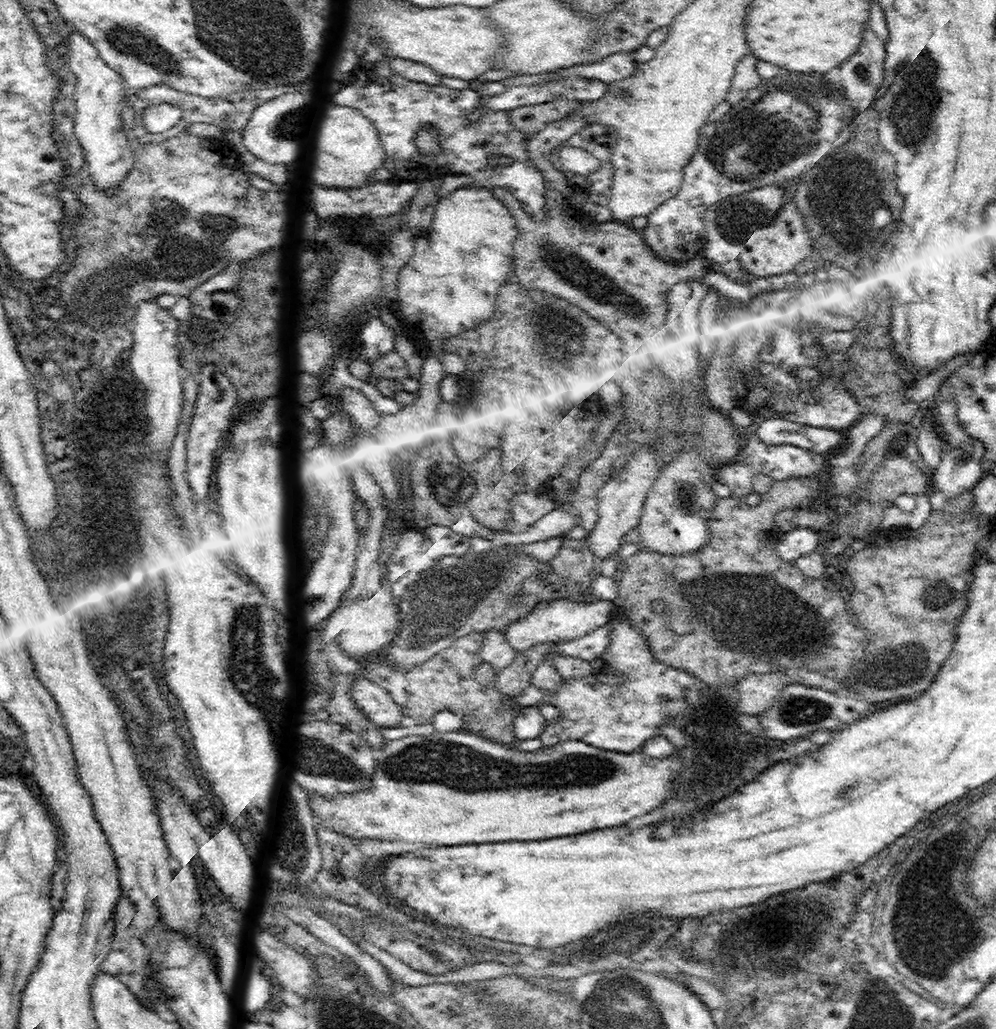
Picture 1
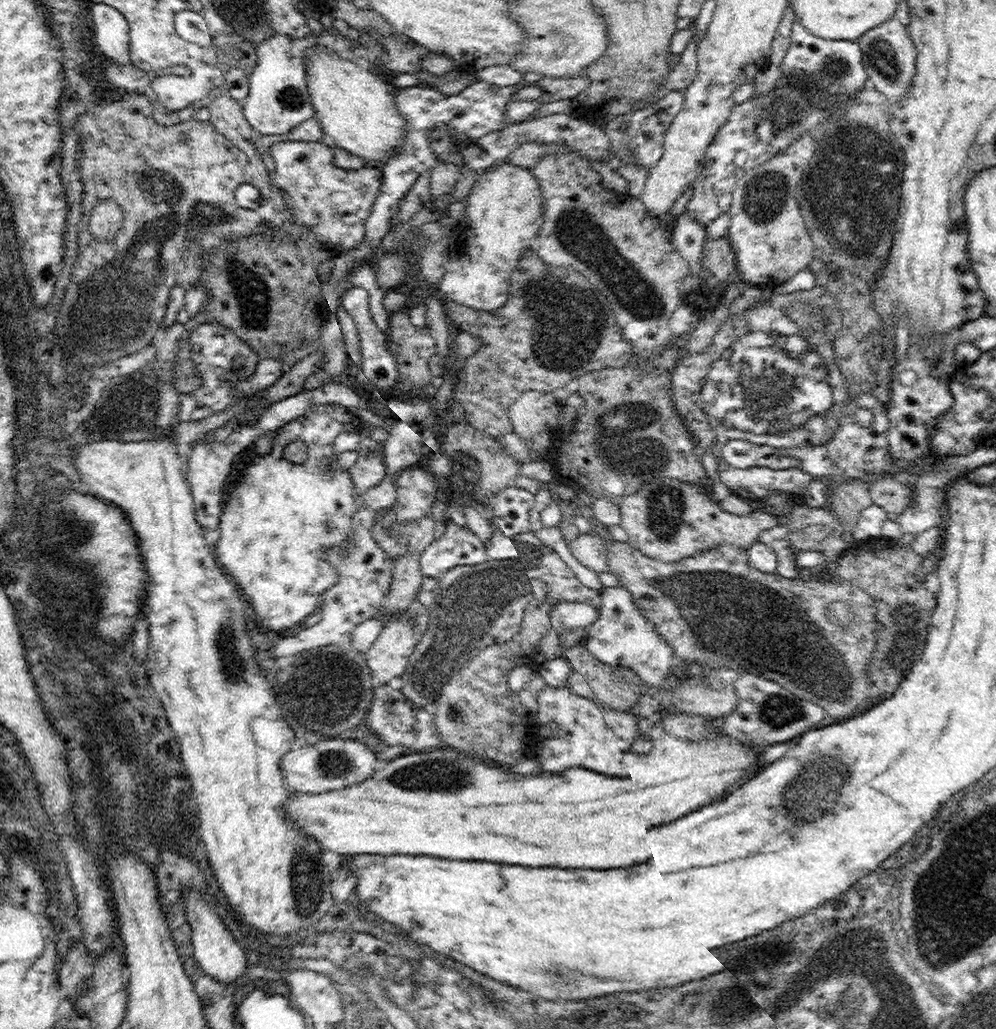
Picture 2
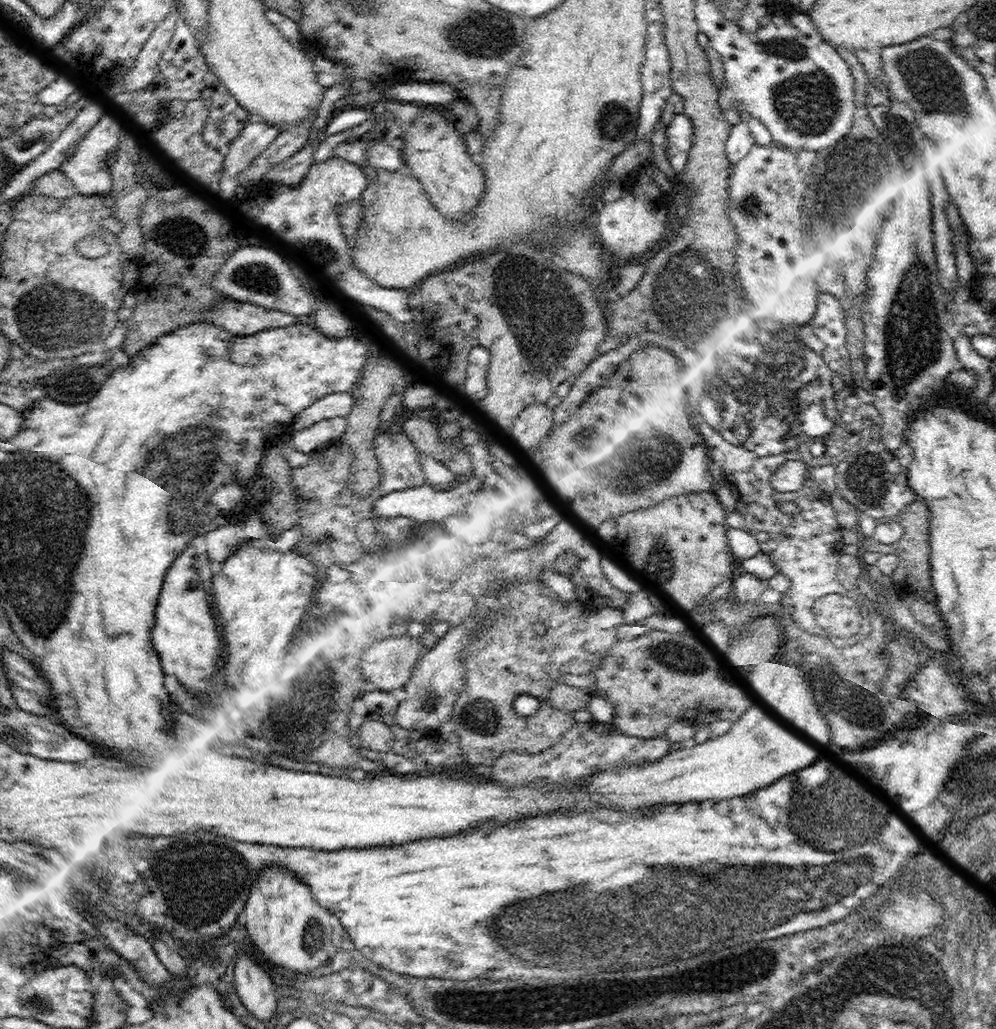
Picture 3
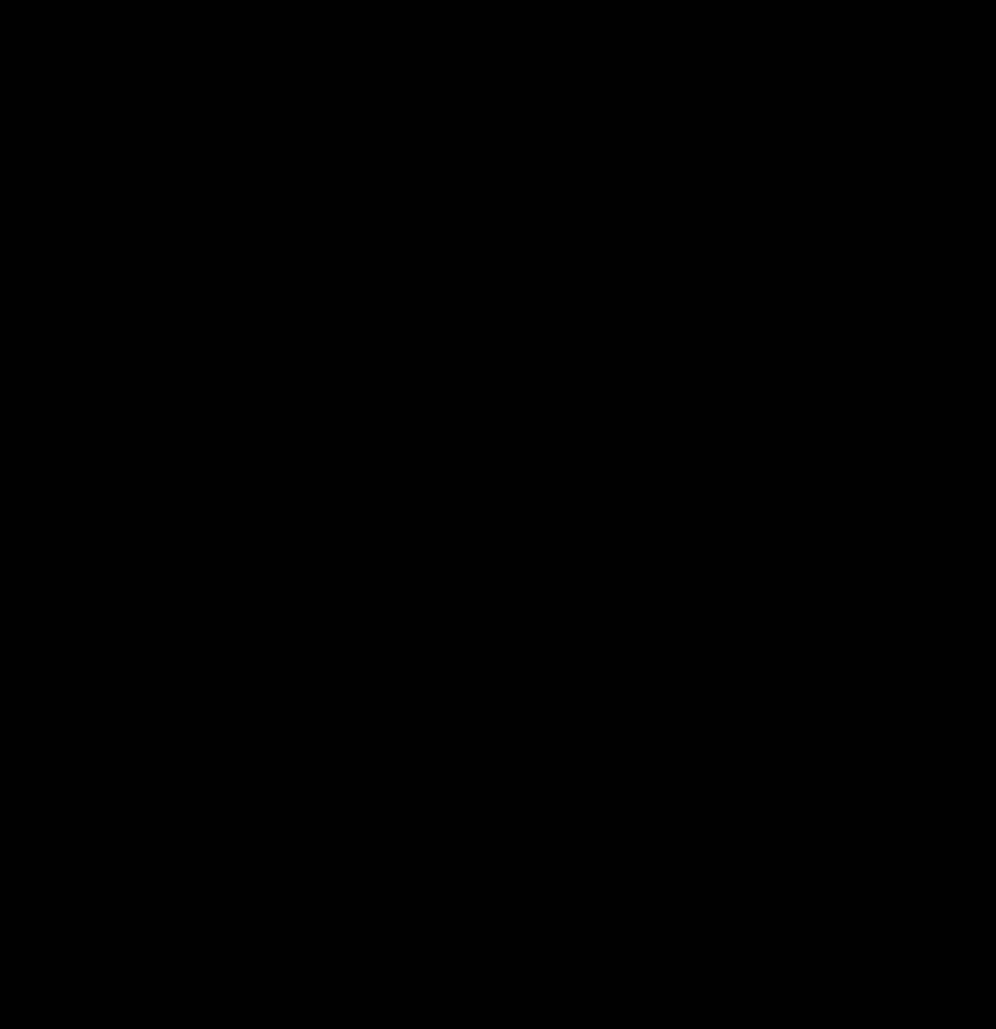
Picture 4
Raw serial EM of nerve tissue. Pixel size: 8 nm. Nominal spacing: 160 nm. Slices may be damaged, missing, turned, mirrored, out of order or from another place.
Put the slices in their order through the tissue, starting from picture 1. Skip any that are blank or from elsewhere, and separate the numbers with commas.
1, 2, 3

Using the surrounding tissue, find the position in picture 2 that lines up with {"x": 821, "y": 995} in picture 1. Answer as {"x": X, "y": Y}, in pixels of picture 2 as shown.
{"x": 822, "y": 1000}

